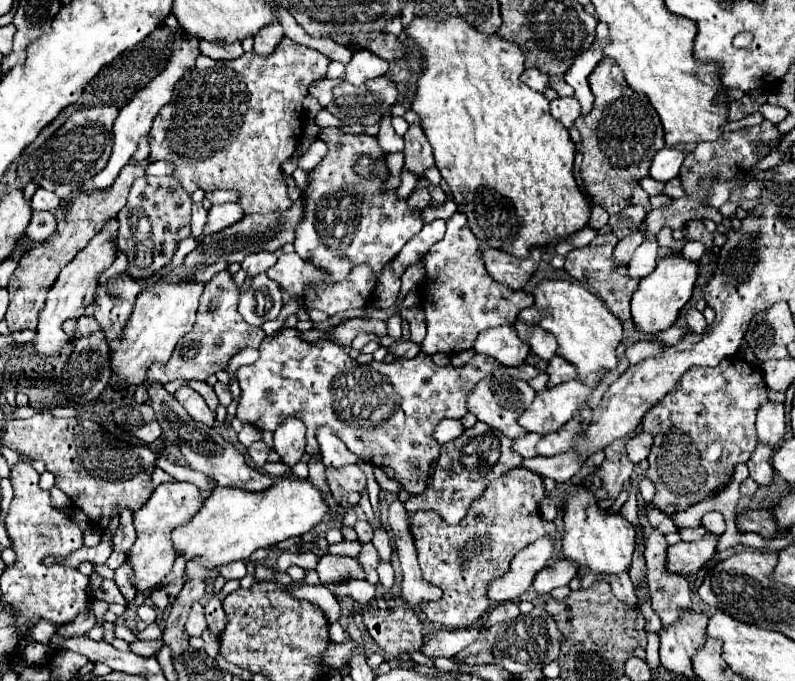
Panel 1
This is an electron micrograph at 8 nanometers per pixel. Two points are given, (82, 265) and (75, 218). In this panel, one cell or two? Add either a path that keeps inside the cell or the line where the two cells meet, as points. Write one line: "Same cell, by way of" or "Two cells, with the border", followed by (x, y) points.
Two cells, with the border (58, 279), (60, 271), (74, 260), (74, 257), (86, 247), (90, 239), (98, 233), (104, 224)

